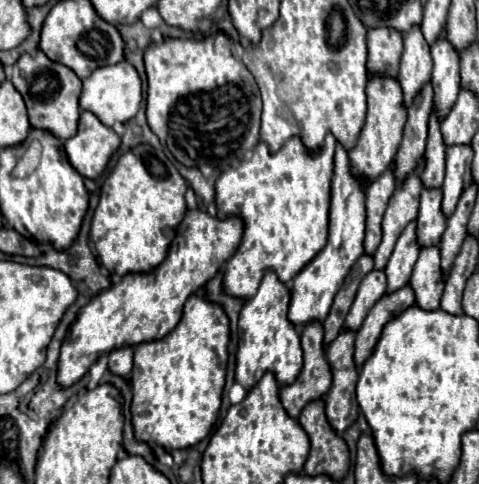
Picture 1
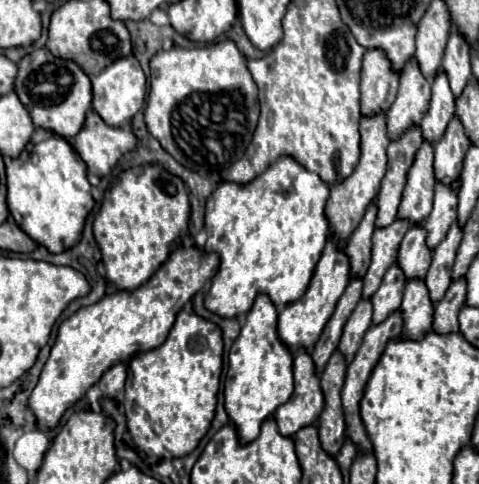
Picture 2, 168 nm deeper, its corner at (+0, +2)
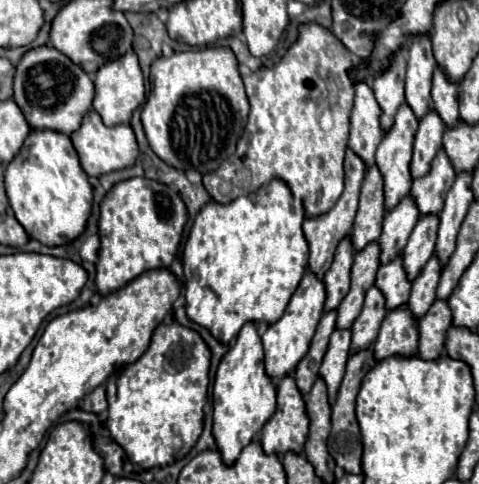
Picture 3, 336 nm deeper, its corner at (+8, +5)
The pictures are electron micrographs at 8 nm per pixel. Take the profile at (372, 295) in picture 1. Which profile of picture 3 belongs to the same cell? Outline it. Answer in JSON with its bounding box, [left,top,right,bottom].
[320,329,352,403]

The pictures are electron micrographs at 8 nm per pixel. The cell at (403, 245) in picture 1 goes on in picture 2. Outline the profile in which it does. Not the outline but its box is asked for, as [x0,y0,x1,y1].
[370,264,406,324]

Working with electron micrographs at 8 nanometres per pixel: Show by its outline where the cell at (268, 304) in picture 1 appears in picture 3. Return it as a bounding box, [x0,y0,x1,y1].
[212,321,276,465]

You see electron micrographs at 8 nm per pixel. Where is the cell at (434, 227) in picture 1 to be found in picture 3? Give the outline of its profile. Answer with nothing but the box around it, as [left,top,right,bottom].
[376,255,412,309]

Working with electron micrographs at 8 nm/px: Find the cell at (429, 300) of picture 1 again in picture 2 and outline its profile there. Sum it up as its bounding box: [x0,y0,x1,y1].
[400,278,434,340]

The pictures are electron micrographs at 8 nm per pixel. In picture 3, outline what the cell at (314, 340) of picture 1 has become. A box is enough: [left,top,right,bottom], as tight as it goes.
[262,375,308,455]

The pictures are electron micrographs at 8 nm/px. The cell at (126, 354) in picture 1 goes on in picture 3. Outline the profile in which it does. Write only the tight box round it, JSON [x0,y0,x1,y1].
[82,385,108,413]

